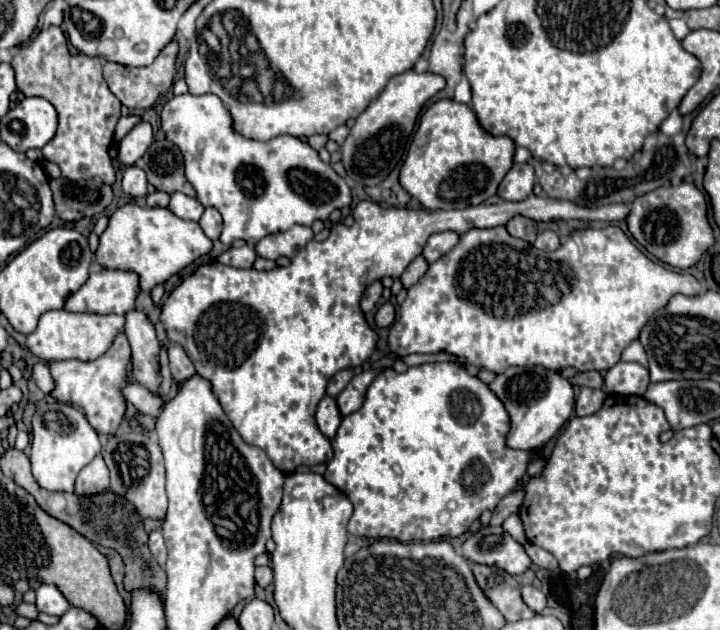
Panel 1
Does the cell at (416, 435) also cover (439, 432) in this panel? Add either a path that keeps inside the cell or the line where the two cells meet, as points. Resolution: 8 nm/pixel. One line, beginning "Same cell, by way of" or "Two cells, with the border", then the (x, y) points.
Same cell, by way of (429, 434)

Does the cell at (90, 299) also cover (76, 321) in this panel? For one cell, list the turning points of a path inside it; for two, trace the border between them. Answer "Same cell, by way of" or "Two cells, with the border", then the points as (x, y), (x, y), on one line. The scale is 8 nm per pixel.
Two cells, with the border (63, 309), (67, 310), (68, 312), (96, 313), (99, 315), (117, 314), (120, 316), (125, 316)

